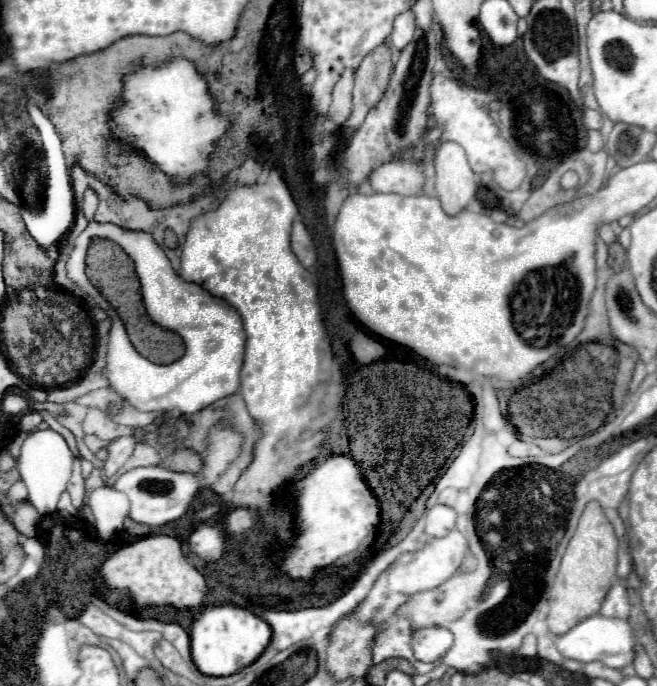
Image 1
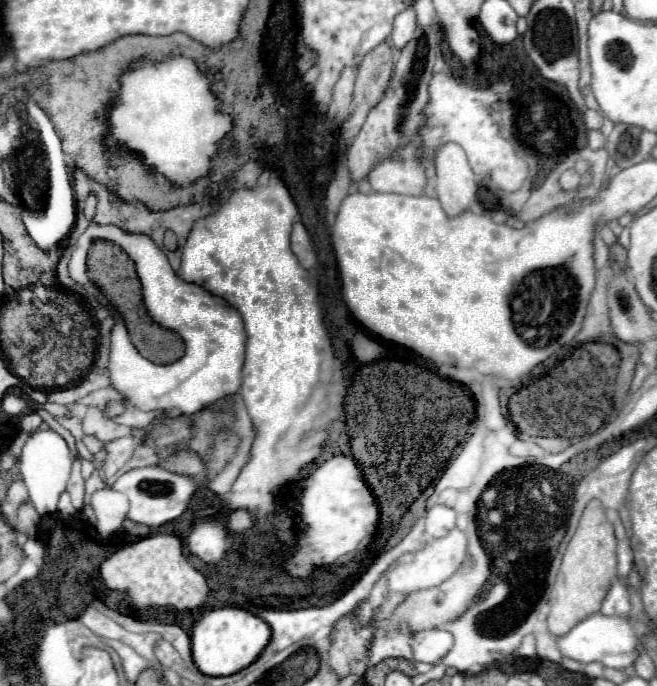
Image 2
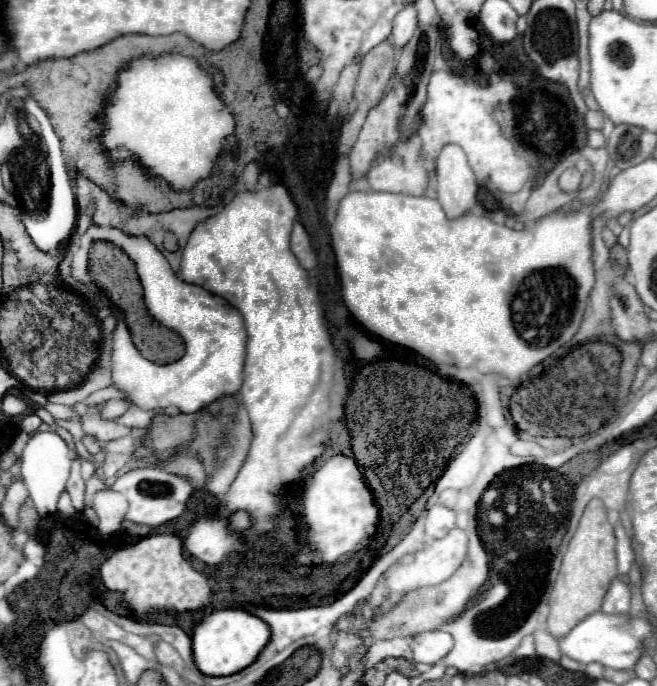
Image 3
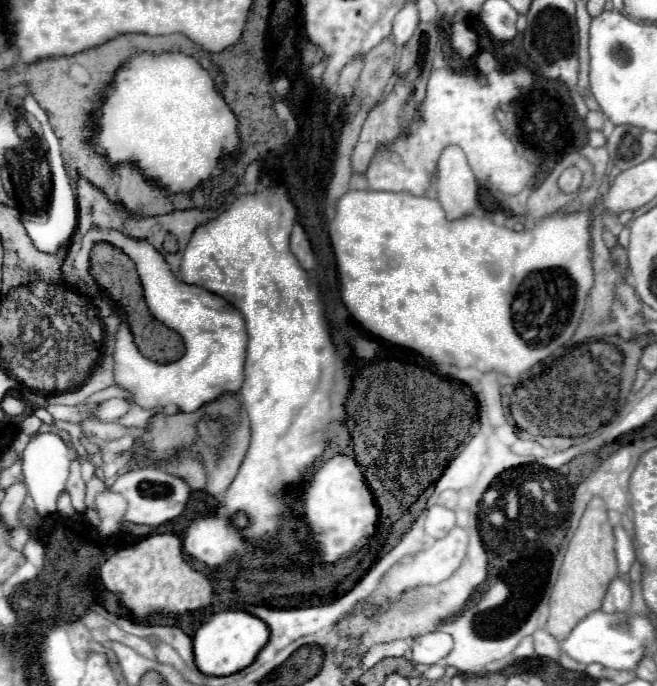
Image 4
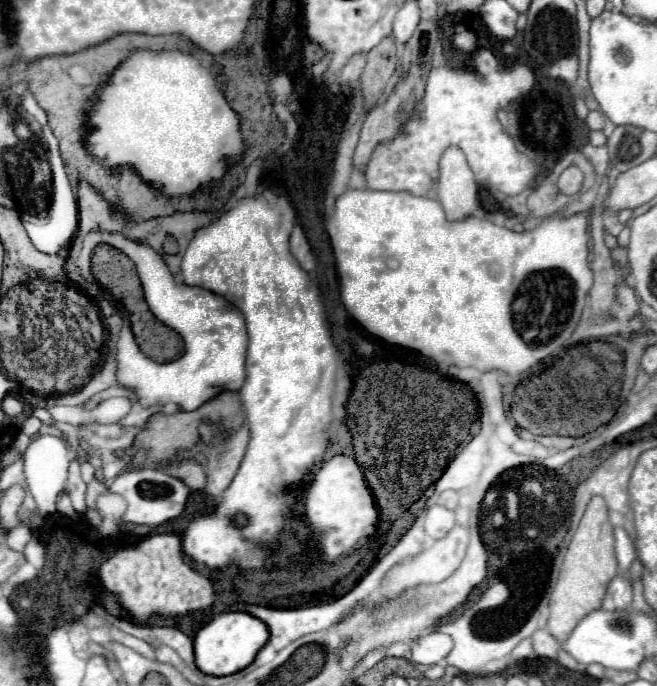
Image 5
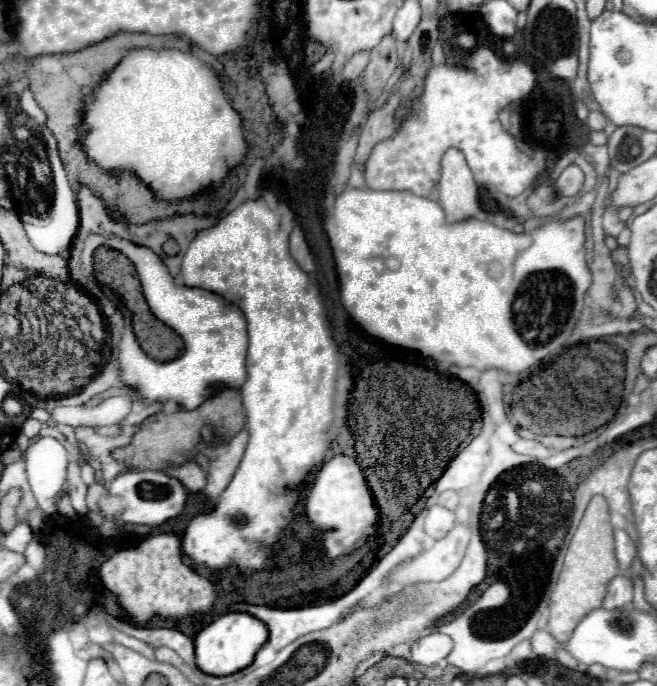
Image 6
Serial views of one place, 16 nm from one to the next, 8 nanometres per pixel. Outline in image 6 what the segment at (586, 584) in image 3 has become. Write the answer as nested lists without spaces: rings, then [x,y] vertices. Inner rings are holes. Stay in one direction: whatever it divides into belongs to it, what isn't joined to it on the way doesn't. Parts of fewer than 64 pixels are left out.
[[[594,496],[584,512],[584,518],[568,546],[564,566],[558,578],[558,584],[550,598],[550,620],[548,632],[558,640],[566,642],[578,622],[592,612],[594,608],[602,606],[606,596],[608,582],[618,574],[618,562],[614,556],[614,536],[612,526],[608,522],[608,504],[602,496]]]

